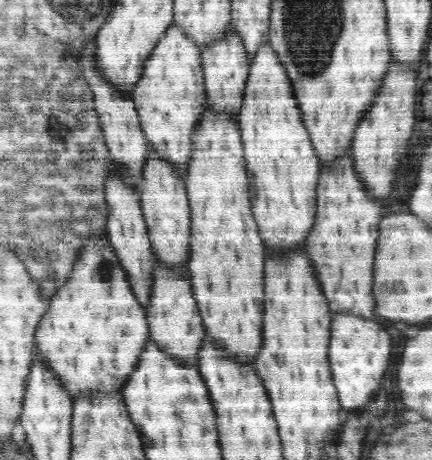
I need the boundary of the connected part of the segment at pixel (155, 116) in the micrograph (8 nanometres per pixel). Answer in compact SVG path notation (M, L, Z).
M177 25L169 26L168 32L160 38L156 48L149 54L148 60L144 62L144 76L131 92L131 100L133 100L138 112L141 128L145 133L147 142L150 144L150 148L156 156L161 157L161 160L165 160L172 166L182 182L186 177L186 166L193 152L193 131L208 104L200 54L201 50L197 48L193 41L189 40L189 37L185 37L185 33L177 28Z

